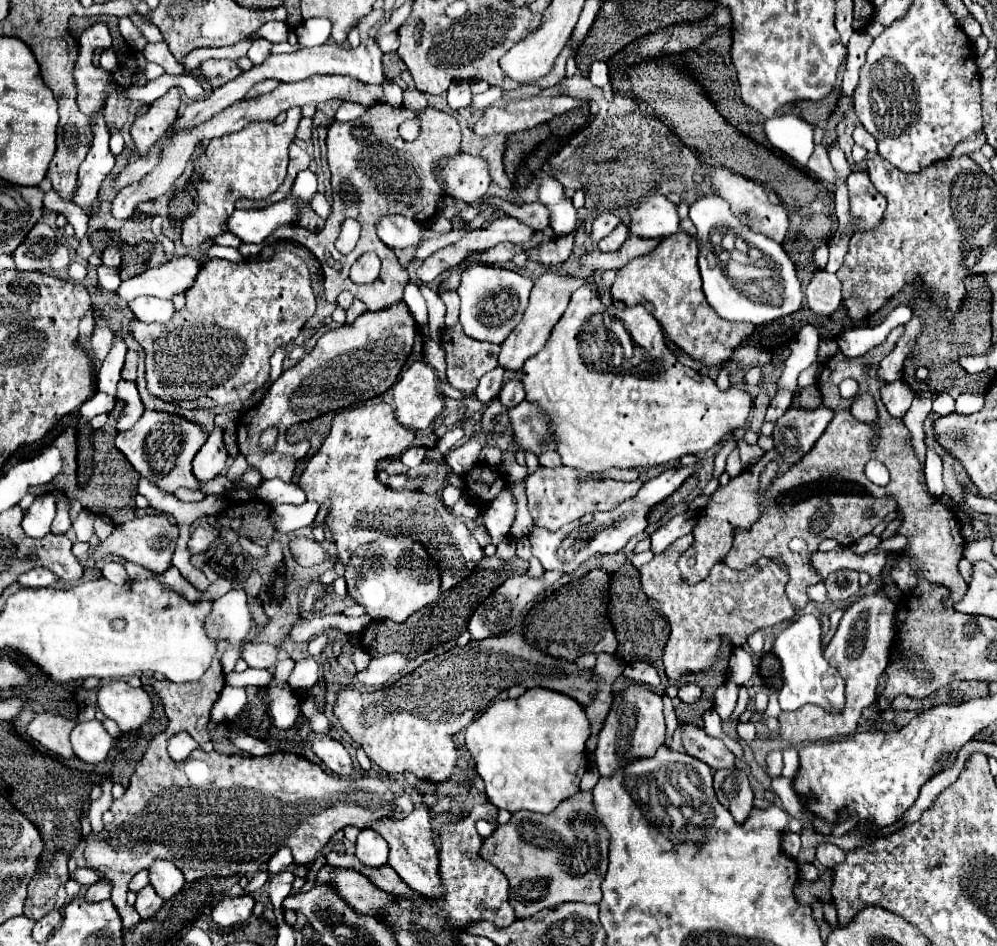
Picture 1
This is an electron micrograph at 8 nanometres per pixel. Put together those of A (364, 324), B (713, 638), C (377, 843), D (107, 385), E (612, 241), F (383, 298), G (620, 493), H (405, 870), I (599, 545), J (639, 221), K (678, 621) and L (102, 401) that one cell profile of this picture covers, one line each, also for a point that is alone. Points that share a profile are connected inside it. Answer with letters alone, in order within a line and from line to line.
A
B K
C
D
E
F
G
H
I
J
L

